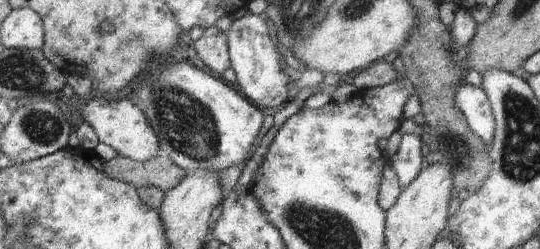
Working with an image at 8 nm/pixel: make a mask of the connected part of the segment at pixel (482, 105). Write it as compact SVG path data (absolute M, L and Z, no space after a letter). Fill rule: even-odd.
M464 80L456 84L454 90L456 90L454 98L456 108L460 108L460 112L464 114L466 123L473 134L484 142L486 152L490 152L496 136L496 124L484 90Z

